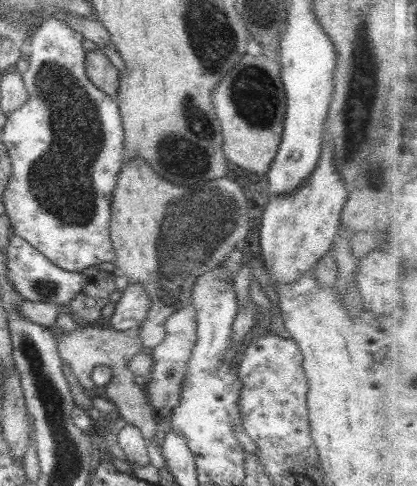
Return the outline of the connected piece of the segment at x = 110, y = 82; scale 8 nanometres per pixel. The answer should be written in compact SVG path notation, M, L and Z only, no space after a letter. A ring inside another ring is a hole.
M98 48L85 51L85 73L90 82L102 92L114 96L119 91L122 72L116 69L108 57Z

